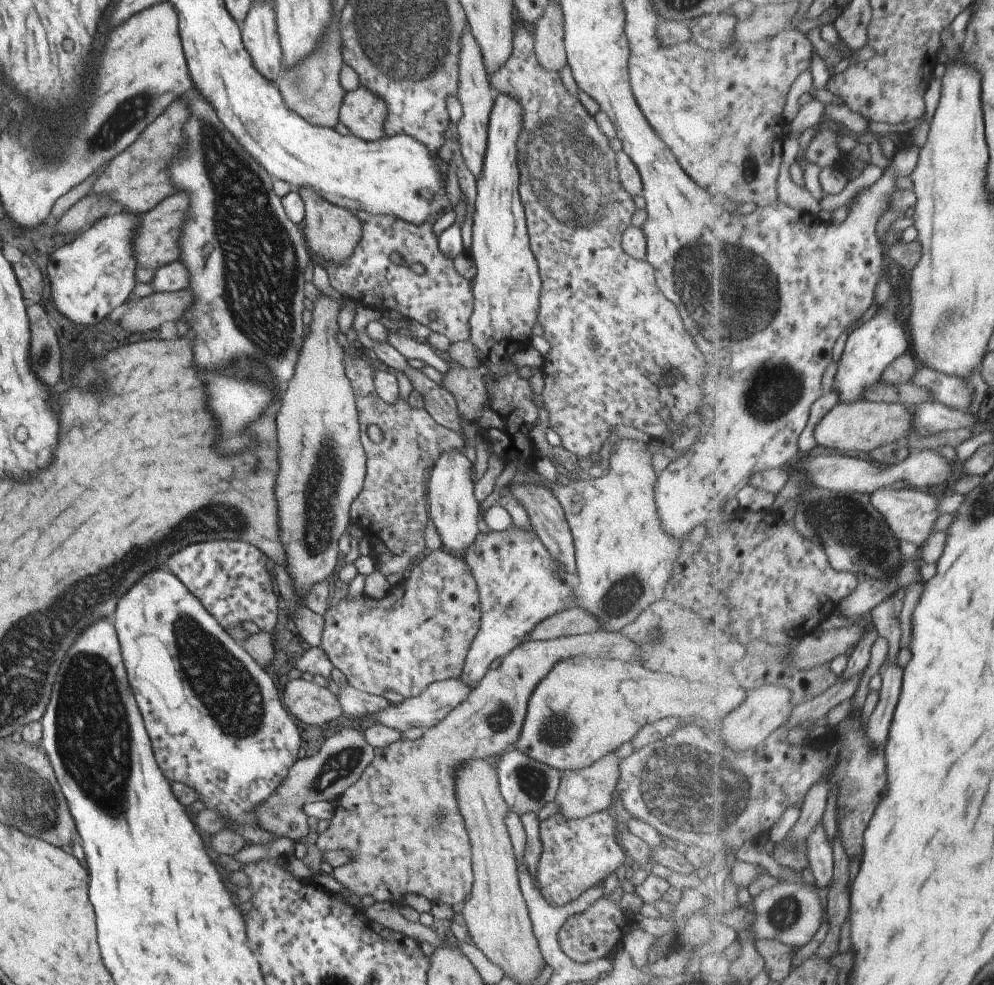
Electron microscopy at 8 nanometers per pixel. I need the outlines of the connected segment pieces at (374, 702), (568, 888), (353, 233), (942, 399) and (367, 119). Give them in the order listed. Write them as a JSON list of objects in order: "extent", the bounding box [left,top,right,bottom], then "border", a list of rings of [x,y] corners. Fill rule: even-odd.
[{"extent":[336,684,391,719],"border":[[[349,684],[346,687],[340,687],[336,699],[344,714],[355,719],[369,717],[373,713],[378,713],[391,706],[391,702],[385,699],[383,695],[363,694]]]},{"extent":[535,809,627,907],"border":[[[606,809],[582,819],[565,819],[555,812],[538,822],[542,850],[535,871],[535,885],[547,904],[560,907],[575,900],[583,891],[603,883],[608,874],[627,862],[617,838],[621,827],[611,810]]]},{"extent":[297,189,362,265],"border":[[[297,189],[304,204],[304,217],[301,222],[301,234],[306,242],[306,248],[311,256],[312,263],[319,264],[319,261],[328,261],[333,265],[344,263],[352,253],[355,245],[362,235],[362,228],[359,219],[348,210],[333,206],[323,200],[318,194],[309,189]]]},{"extent":[912,366,975,411],"border":[[[925,366],[918,369],[912,383],[928,388],[932,394],[932,400],[951,408],[966,411],[973,404],[975,388],[969,380],[963,377],[948,375]]]},{"extent":[338,85,387,141],"border":[[[361,85],[345,92],[338,108],[338,121],[361,141],[374,141],[384,136],[387,113],[385,101]]]}]

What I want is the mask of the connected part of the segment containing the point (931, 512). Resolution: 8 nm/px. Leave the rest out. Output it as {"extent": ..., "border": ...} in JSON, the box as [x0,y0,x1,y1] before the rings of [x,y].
{"extent":[873,487,942,548],"border":[[[891,487],[879,489],[873,494],[873,506],[883,514],[884,519],[888,522],[889,528],[892,528],[893,534],[900,540],[906,540],[923,548],[924,544],[933,534],[938,518],[942,514],[939,512],[939,493],[915,488],[904,488],[893,490]]]}

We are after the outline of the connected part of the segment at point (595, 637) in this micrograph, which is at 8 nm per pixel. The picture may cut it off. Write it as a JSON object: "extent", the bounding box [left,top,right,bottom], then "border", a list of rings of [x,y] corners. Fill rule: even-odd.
{"extent":[316,631,641,907],"border":[[[595,631],[589,634],[569,635],[568,637],[559,637],[554,639],[545,639],[544,641],[532,641],[531,639],[523,641],[519,646],[516,646],[507,656],[502,658],[501,664],[498,668],[487,669],[487,672],[478,680],[475,686],[471,689],[471,692],[464,698],[459,706],[456,706],[453,710],[450,710],[445,718],[442,718],[435,726],[422,730],[422,735],[414,740],[399,738],[395,742],[384,746],[383,748],[374,747],[372,752],[371,762],[367,765],[367,768],[361,773],[359,780],[348,786],[342,795],[334,802],[334,816],[330,818],[328,829],[323,830],[322,834],[317,837],[316,847],[321,851],[327,850],[345,850],[352,860],[349,859],[345,864],[332,868],[332,877],[353,896],[358,896],[360,899],[362,896],[371,896],[373,902],[389,902],[394,906],[403,905],[403,896],[405,894],[417,894],[417,896],[423,896],[427,898],[431,903],[445,904],[445,906],[452,907],[453,904],[459,904],[463,902],[470,894],[470,888],[472,885],[473,875],[471,870],[471,851],[470,842],[468,841],[468,834],[465,830],[464,820],[458,809],[456,801],[456,794],[454,789],[456,774],[456,767],[468,763],[472,759],[493,758],[493,756],[499,756],[505,750],[513,748],[514,744],[519,738],[519,733],[522,727],[524,719],[524,712],[526,711],[526,704],[528,698],[535,688],[535,685],[541,680],[547,671],[559,660],[564,658],[585,655],[587,657],[602,657],[603,659],[609,659],[625,663],[631,663],[633,660],[633,652],[635,652],[635,660],[639,658],[641,650],[636,643],[633,643],[630,639],[627,639],[624,635],[621,635],[619,631]]]}

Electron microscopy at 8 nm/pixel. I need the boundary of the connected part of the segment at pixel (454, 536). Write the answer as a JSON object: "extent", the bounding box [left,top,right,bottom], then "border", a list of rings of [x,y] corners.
{"extent":[427,451,478,559],"border":[[[443,451],[434,462],[429,480],[427,480],[427,502],[429,502],[429,518],[440,536],[441,549],[460,559],[466,548],[474,541],[477,531],[478,502],[473,497],[471,480],[471,462],[464,451]]]}

